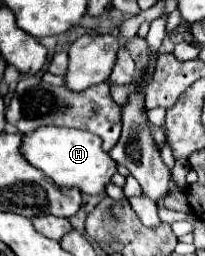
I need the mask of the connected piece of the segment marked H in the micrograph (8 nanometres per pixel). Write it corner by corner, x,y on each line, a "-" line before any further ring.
40,126
32,134
22,136
20,152
34,168
42,170
58,186
78,188
84,194
102,194
112,174
116,174
116,162
110,158
110,154
102,150
100,138
76,128

